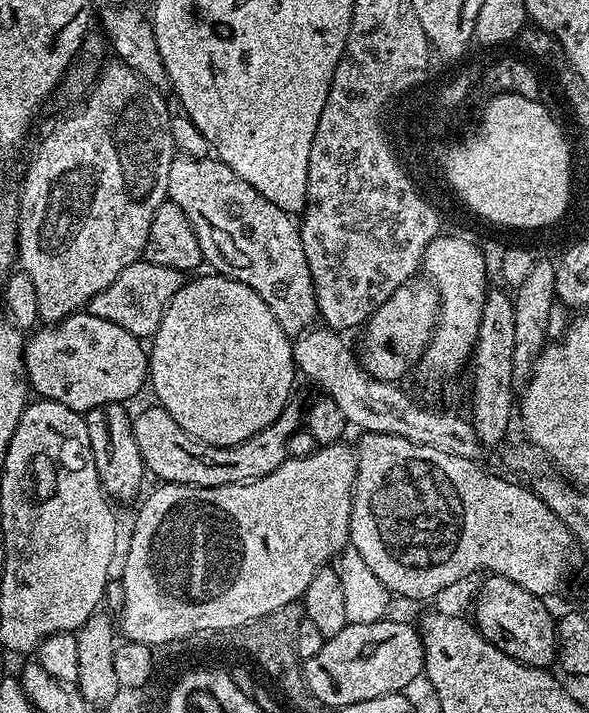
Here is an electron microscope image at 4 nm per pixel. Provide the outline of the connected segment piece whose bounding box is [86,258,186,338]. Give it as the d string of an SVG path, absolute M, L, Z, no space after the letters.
M141 258L126 266L119 278L106 286L106 290L94 294L92 301L86 305L86 311L91 316L106 318L106 322L122 326L122 330L130 330L130 334L151 338L156 335L168 303L185 283L185 273L170 270L170 266L154 266L154 262Z

